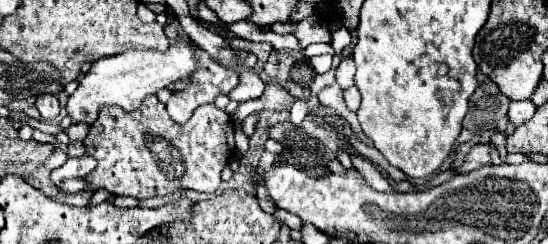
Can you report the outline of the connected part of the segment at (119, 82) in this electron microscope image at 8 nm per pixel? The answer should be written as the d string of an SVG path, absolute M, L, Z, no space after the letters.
M177 40L169 46L167 52L155 52L155 50L127 50L117 56L101 58L91 64L91 70L81 78L79 88L75 94L69 96L67 102L67 114L73 122L93 124L97 120L101 106L121 106L123 110L137 110L145 96L157 94L165 86L187 78L195 70L195 52L189 44L189 40Z

